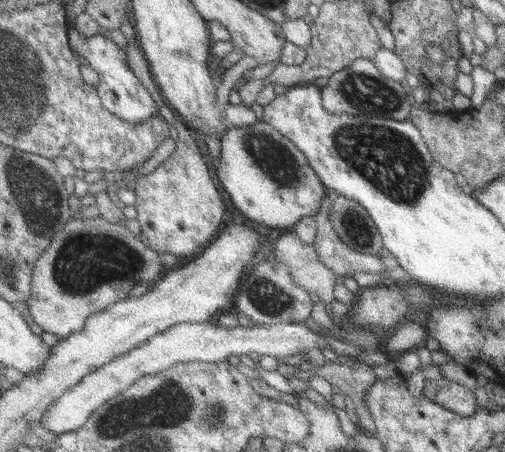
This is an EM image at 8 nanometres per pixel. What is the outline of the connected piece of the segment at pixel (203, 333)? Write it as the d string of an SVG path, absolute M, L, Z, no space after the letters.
M214 320L202 323L181 323L173 325L168 331L159 333L146 343L135 347L129 353L113 359L103 365L94 373L89 373L75 387L67 390L61 398L53 402L42 418L41 426L47 432L61 436L83 427L87 424L93 412L96 412L105 402L117 397L140 377L157 375L179 363L225 362L229 357L251 355L270 356L275 359L291 357L291 355L303 355L311 349L321 350L324 337L315 331L311 331L305 322L302 323L277 323L267 326L249 327L221 327Z

